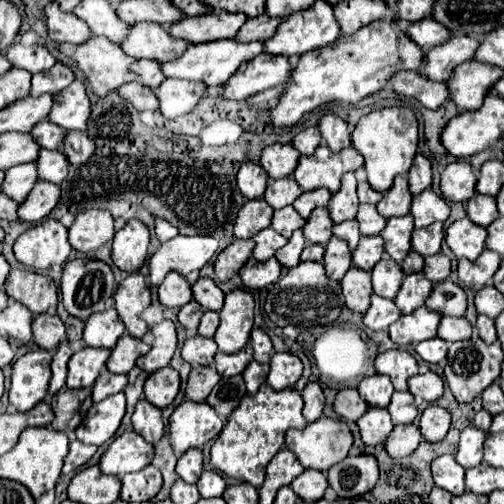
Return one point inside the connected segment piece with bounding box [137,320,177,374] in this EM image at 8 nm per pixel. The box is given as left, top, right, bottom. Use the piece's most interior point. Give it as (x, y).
(165, 342)

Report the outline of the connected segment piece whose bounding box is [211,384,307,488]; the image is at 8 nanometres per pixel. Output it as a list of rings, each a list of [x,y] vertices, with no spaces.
[[[263,384],[255,396],[247,394],[227,418],[221,434],[215,438],[211,446],[211,464],[241,482],[249,482],[259,488],[265,480],[265,468],[271,458],[281,450],[283,436],[289,428],[305,428],[305,418],[301,414],[303,398],[295,388],[287,390],[271,390],[269,384]]]

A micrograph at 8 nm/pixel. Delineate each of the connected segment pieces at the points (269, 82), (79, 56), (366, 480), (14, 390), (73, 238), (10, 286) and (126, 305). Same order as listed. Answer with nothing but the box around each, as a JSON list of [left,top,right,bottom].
[[223,52,291,100],[59,36,137,96],[329,454,379,498],[9,350,51,410],[69,210,115,254],[5,270,57,316],[115,272,151,338]]

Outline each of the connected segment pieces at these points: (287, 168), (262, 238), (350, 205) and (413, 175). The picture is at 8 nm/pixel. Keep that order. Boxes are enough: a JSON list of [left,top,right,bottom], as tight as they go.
[[261,144,301,178],[253,228,287,262],[327,172,359,224],[407,154,433,196]]

